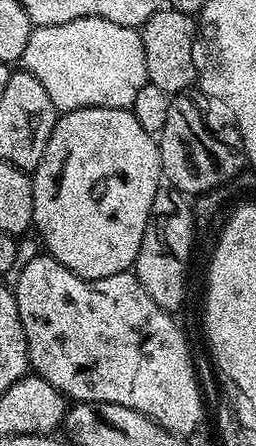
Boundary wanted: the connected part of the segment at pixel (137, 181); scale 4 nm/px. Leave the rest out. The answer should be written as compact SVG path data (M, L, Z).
M77 108L61 113L32 179L33 227L36 232L38 228L36 236L41 247L56 262L85 280L108 278L133 269L140 242L144 242L144 230L150 221L152 202L164 177L158 141L151 129L136 122L130 108Z

